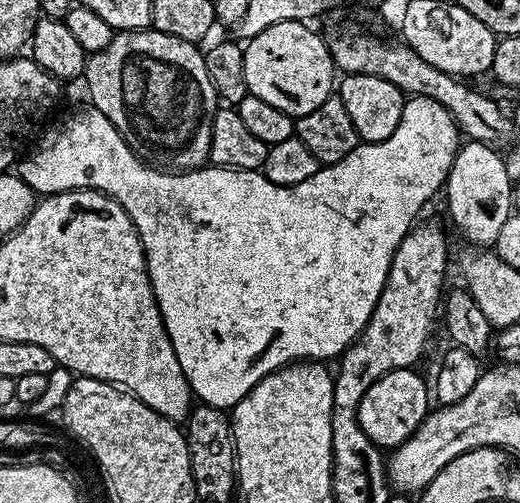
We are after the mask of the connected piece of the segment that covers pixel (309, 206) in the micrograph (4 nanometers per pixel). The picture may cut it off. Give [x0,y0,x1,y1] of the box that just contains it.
[17,97,461,410]

